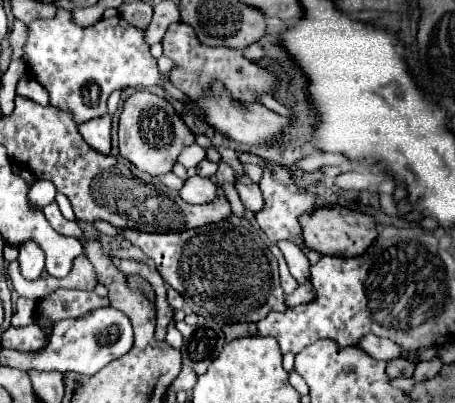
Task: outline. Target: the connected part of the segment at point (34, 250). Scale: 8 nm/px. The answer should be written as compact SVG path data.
M24 241L24 245L20 245L18 263L20 263L20 271L24 278L38 279L44 271L44 251L40 249L40 245L36 245L36 241Z

